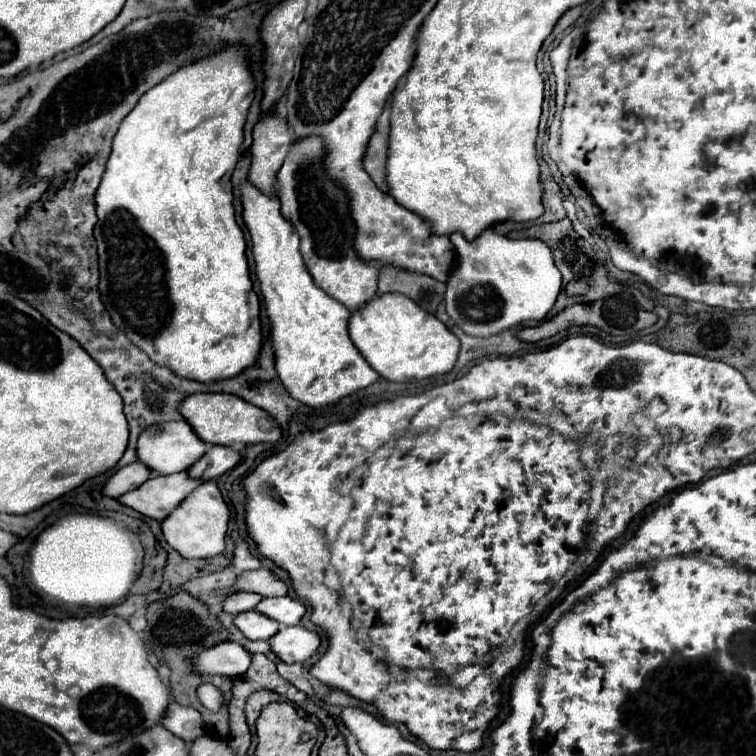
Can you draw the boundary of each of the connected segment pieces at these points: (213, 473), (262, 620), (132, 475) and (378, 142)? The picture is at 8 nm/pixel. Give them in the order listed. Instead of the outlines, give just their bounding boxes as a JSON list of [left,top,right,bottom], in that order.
[[186,446,240,480],[234,612,280,640],[102,462,150,498],[364,130,388,192]]

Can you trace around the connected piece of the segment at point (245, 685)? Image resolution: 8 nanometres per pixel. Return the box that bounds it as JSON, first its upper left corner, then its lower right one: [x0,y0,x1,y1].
[228,654,322,718]

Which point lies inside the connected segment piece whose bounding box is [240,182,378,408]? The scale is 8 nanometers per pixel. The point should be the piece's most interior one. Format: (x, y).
(315, 358)

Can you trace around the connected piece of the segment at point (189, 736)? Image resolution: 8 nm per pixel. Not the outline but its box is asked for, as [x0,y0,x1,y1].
[160,700,204,742]

